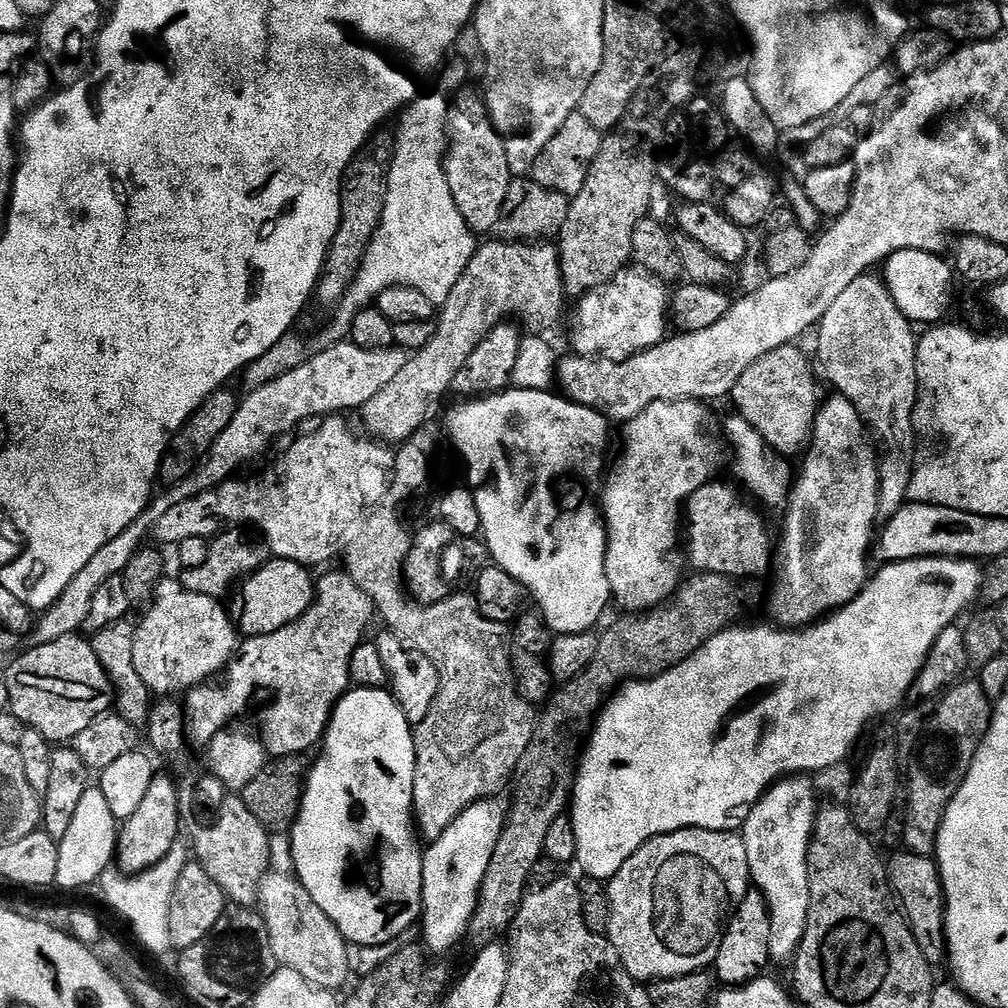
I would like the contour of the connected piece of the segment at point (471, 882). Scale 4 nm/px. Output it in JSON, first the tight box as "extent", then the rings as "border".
{"extent":[418,798,506,956],"border":[[[489,798],[486,800],[479,800],[476,804],[471,804],[468,809],[462,813],[459,818],[448,827],[447,830],[442,834],[442,838],[431,841],[427,845],[426,851],[424,852],[424,865],[422,866],[422,910],[420,911],[420,918],[418,921],[419,927],[424,927],[424,944],[423,947],[427,949],[429,953],[437,952],[438,955],[444,956],[447,952],[452,952],[460,944],[460,939],[467,937],[470,932],[470,917],[476,912],[478,906],[478,898],[480,897],[480,883],[482,878],[486,878],[486,866],[490,866],[490,858],[494,854],[494,846],[498,846],[498,838],[502,834],[504,829],[504,821],[506,819],[506,808],[502,803],[499,804],[499,799]]]}

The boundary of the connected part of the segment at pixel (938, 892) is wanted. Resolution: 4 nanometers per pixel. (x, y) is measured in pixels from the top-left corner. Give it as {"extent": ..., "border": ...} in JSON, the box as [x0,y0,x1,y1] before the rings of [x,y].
{"extent":[886,850,948,965],"border":[[[907,850],[896,853],[897,856],[892,861],[889,859],[886,864],[888,881],[892,884],[896,899],[908,919],[914,942],[918,942],[918,950],[922,950],[928,964],[943,965],[948,954],[948,939],[944,937],[944,887],[940,881],[940,868],[932,856],[914,854]]]}

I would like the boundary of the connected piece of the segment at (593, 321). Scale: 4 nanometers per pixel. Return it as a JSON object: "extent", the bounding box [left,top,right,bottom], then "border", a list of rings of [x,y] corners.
{"extent":[572,266,670,360],"border":[[[629,266],[619,272],[613,280],[585,292],[579,297],[576,317],[572,320],[572,348],[578,356],[591,356],[606,360],[625,360],[635,352],[645,352],[663,343],[669,335],[670,328],[670,292],[664,288],[665,281],[640,266]]]}

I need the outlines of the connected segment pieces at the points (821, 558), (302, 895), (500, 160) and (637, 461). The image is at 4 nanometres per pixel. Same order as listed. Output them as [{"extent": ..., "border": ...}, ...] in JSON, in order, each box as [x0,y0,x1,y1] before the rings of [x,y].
[{"extent":[771,395,880,628],"border":[[[833,395],[833,400],[825,399],[821,403],[816,414],[816,426],[812,429],[812,442],[803,457],[804,469],[799,469],[795,477],[792,491],[788,498],[784,516],[784,537],[778,540],[778,555],[774,560],[774,573],[776,572],[776,593],[772,596],[772,616],[771,619],[777,625],[786,628],[802,628],[816,623],[817,620],[833,613],[837,608],[845,608],[854,597],[864,588],[870,579],[868,572],[868,556],[870,560],[870,549],[874,544],[874,533],[877,531],[878,517],[880,516],[880,465],[874,459],[863,460],[860,455],[864,452],[864,432],[866,433],[866,424],[861,420],[858,410],[849,400],[843,396]]]},{"extent":[258,871,350,990],"border":[[[269,871],[260,884],[258,911],[264,917],[274,946],[277,965],[298,970],[311,984],[320,988],[340,990],[348,980],[348,951],[350,945],[343,934],[318,910],[318,902],[300,885],[295,875]]]},{"extent":[444,91,514,233],"border":[[[468,91],[457,92],[452,109],[448,111],[448,154],[444,157],[444,173],[446,182],[450,182],[454,206],[458,206],[470,231],[495,233],[506,211],[506,190],[510,190],[514,177],[510,162],[506,162],[504,139],[490,118],[483,95],[479,91]]]},{"extent":[602,400,720,614],"border":[[[663,400],[662,402],[654,402],[650,406],[646,406],[646,410],[642,410],[642,414],[638,414],[633,420],[627,421],[623,425],[624,428],[624,453],[620,456],[620,461],[616,464],[616,469],[611,469],[610,475],[607,477],[606,483],[602,488],[602,515],[605,525],[608,529],[608,545],[606,546],[606,578],[610,582],[610,590],[612,591],[612,599],[615,607],[624,609],[628,614],[639,614],[646,612],[650,608],[656,608],[664,601],[672,599],[676,594],[677,588],[682,583],[680,577],[680,568],[676,565],[676,560],[672,557],[672,551],[676,548],[676,543],[682,540],[682,509],[687,505],[690,494],[694,494],[694,490],[698,490],[702,486],[706,486],[713,479],[712,476],[716,472],[716,467],[720,464],[720,448],[716,445],[714,437],[708,433],[708,412],[703,403],[699,400]]]}]

